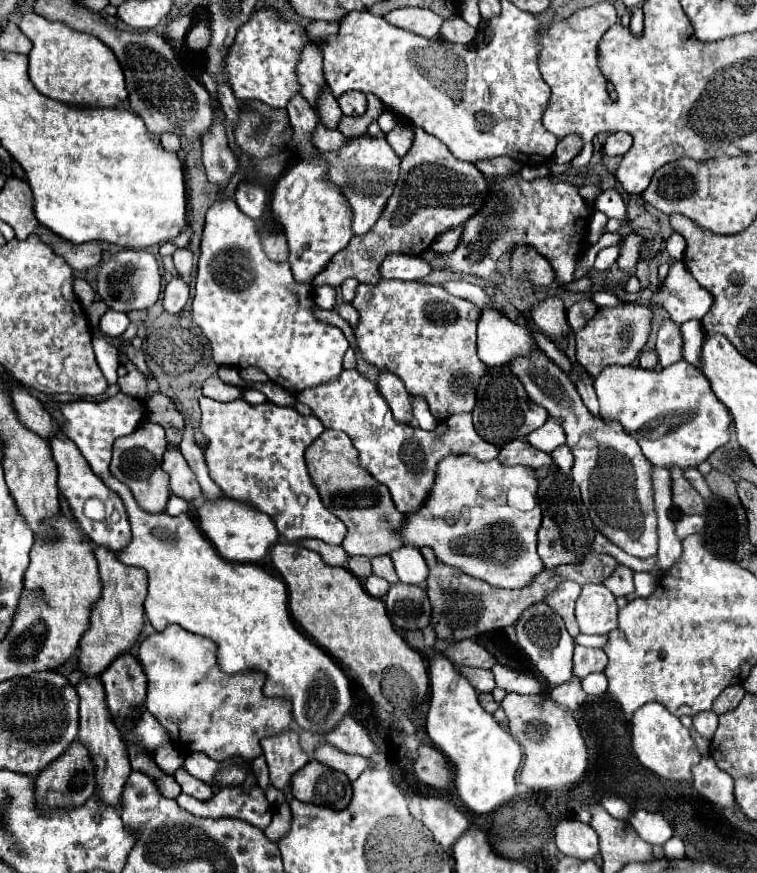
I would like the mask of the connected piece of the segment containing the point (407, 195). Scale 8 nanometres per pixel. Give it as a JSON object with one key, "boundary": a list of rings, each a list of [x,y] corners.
{"boundary":[[[413,126],[415,138],[409,152],[401,158],[401,176],[397,180],[395,192],[387,202],[377,226],[363,234],[361,238],[351,238],[345,250],[335,254],[327,270],[319,272],[313,278],[315,286],[341,286],[345,278],[357,278],[365,284],[377,284],[381,280],[379,266],[389,254],[409,254],[421,256],[429,250],[439,234],[449,228],[463,226],[473,214],[477,214],[487,196],[489,180],[467,162],[453,158],[449,148],[439,142],[435,136],[429,136],[423,128]]]}

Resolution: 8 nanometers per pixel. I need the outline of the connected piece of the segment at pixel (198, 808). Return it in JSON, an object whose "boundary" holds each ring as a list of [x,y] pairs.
{"boundary":[[[253,772],[245,780],[243,788],[225,788],[219,790],[211,800],[201,802],[187,794],[179,794],[177,804],[193,816],[207,816],[207,818],[239,818],[245,820],[261,830],[267,828],[272,821],[272,806],[265,798],[263,790],[255,786]]]}

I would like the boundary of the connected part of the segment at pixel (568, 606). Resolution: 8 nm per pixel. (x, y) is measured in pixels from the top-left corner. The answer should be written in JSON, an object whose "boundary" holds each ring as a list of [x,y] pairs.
{"boundary":[[[563,580],[545,598],[545,602],[565,620],[565,626],[571,636],[579,634],[579,626],[575,622],[575,602],[579,598],[579,592],[581,586],[575,580]]]}

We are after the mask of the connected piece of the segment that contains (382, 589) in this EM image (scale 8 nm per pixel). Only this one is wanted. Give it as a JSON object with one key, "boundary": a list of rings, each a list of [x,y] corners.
{"boundary":[[[371,574],[371,576],[365,580],[365,590],[367,590],[373,598],[383,600],[383,598],[385,598],[385,594],[387,594],[387,590],[389,590],[389,584],[387,584],[383,578],[379,578],[379,576]]]}

